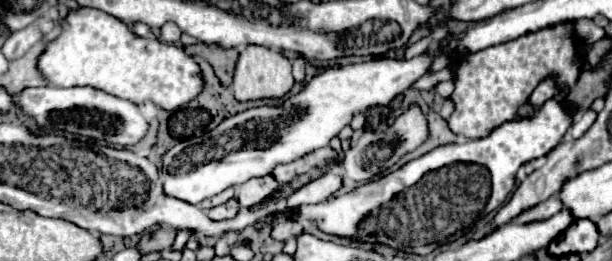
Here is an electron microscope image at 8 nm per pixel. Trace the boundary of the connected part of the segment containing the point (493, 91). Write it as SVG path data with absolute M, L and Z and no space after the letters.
M564 22L454 60L456 88L450 98L456 108L448 120L450 130L466 138L482 138L502 122L514 120L518 106L528 100L540 80L554 76L558 88L574 86L580 72L576 44L578 40L572 38L572 22Z

